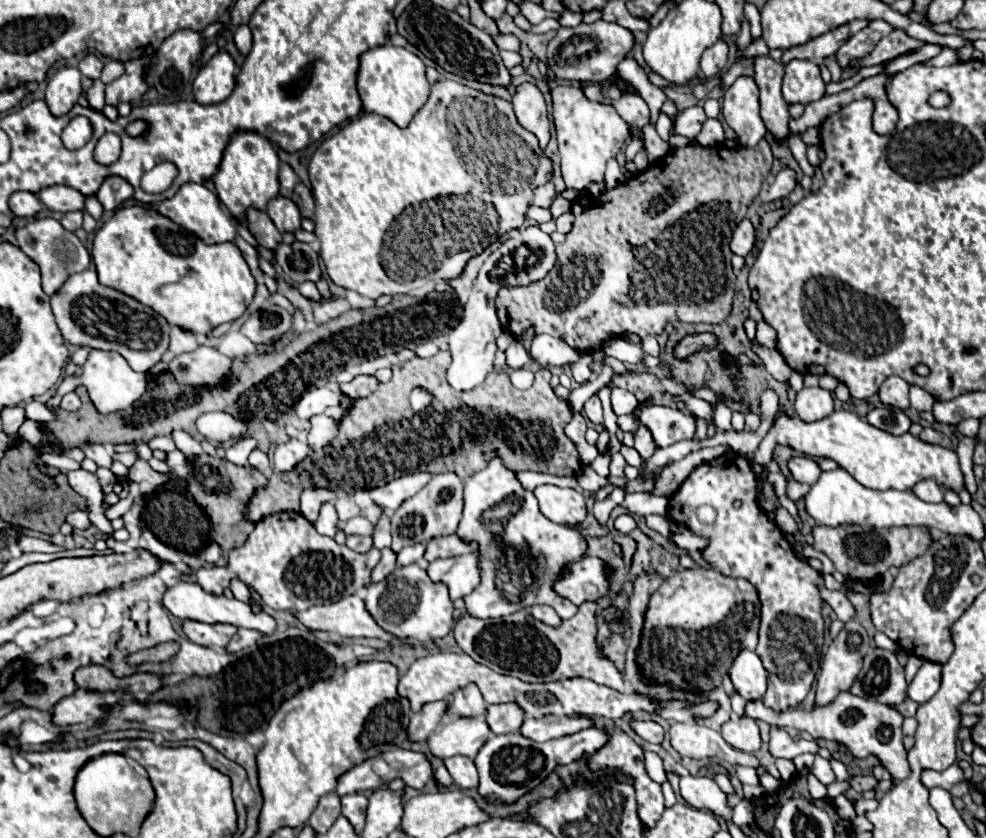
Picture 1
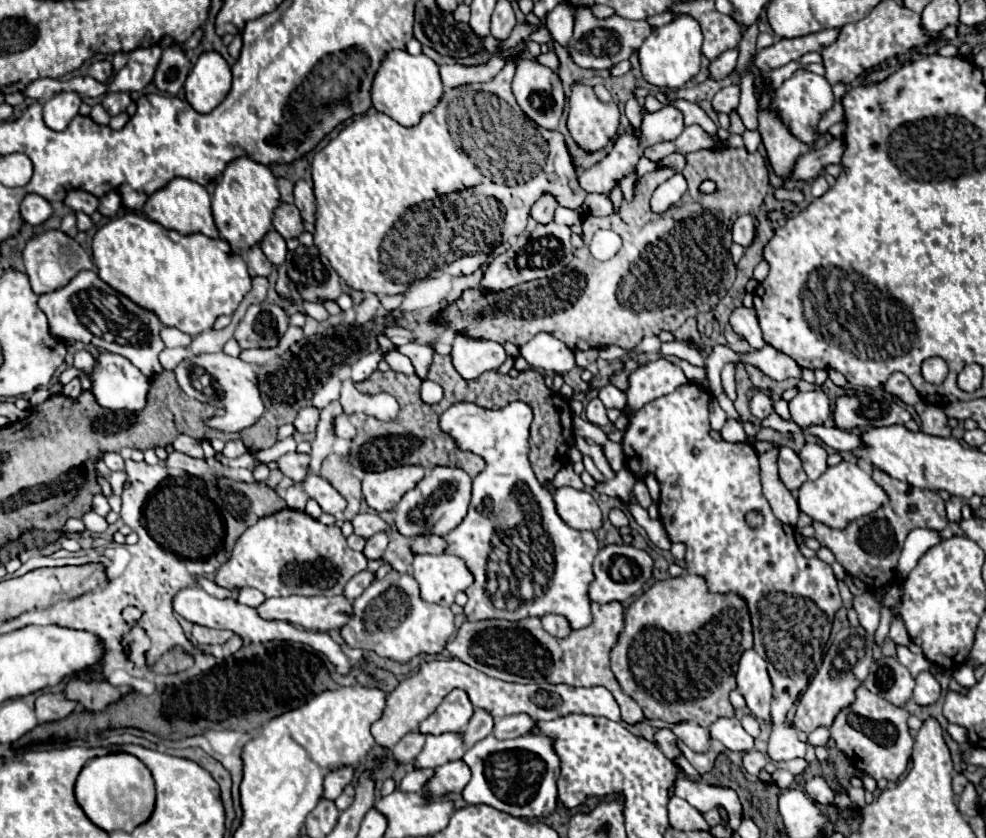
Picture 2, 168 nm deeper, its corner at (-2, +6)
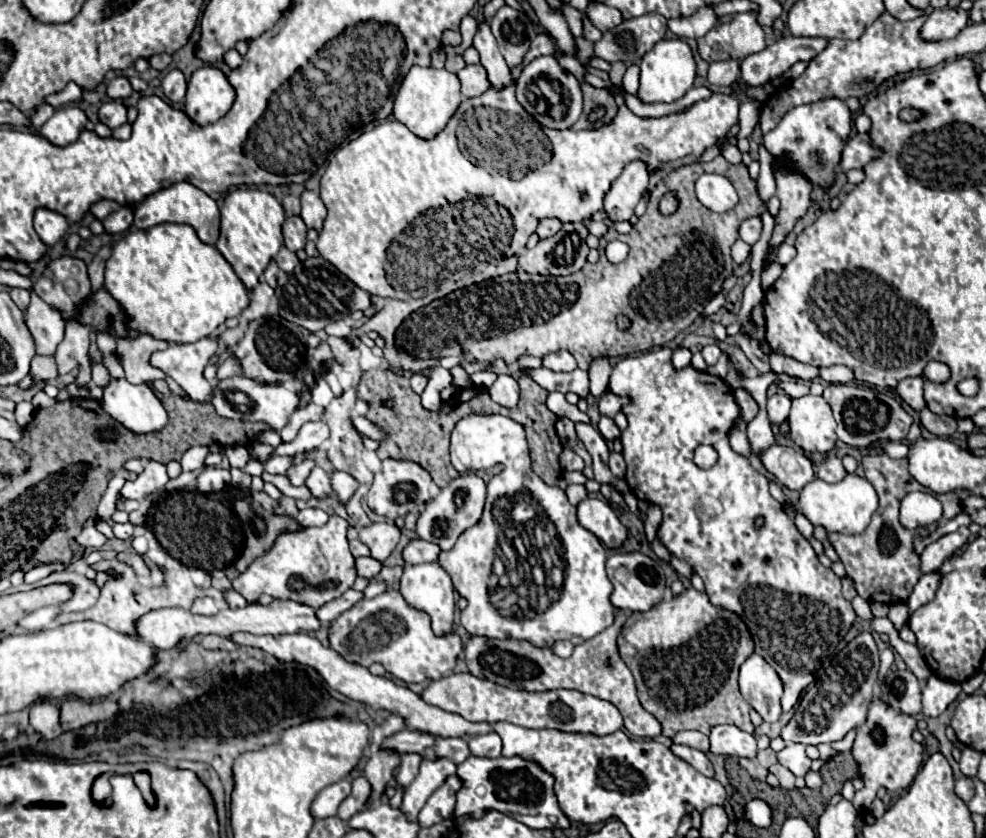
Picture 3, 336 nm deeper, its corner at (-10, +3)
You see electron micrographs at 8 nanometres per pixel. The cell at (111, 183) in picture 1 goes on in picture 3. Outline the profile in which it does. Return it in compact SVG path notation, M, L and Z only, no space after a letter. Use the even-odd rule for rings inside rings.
M120 207L118 211L110 213L102 223L104 223L104 229L108 233L124 233L132 227L132 209Z

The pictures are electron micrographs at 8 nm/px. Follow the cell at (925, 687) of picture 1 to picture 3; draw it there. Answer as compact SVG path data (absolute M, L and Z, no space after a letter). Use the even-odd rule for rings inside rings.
M932 675L922 689L922 705L924 705L922 713L926 717L942 715L956 701L960 691L962 691L960 683Z

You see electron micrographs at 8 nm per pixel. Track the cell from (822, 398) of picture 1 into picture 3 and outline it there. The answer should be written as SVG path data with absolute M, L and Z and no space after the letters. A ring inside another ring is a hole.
M806 395L792 399L790 437L804 451L828 453L836 443L836 421L824 397Z

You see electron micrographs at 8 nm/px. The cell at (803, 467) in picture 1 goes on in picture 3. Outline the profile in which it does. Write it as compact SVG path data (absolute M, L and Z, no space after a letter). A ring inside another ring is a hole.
M828 455L824 457L820 463L818 463L818 479L822 481L828 481L828 483L836 483L840 481L842 477L846 475L844 467L842 467L842 461L834 455Z

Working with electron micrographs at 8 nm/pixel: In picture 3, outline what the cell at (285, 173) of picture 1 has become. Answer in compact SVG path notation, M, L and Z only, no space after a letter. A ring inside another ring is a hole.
M286 195L282 199L282 205L286 209L286 215L300 215L300 199L294 195Z

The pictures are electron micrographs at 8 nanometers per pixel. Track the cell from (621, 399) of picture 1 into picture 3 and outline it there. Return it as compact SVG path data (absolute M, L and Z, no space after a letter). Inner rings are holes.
M606 391L602 397L600 397L600 403L598 403L598 407L600 407L600 413L602 415L608 415L608 417L614 417L616 413L620 413L622 411L622 407L626 405L626 397L618 397L616 393L612 393L612 391Z

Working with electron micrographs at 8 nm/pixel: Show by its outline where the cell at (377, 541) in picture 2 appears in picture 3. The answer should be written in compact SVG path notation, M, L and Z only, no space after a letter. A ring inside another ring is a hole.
M358 557L356 559L356 569L358 569L360 577L374 579L380 573L380 569L382 569L382 561L378 561L374 557Z

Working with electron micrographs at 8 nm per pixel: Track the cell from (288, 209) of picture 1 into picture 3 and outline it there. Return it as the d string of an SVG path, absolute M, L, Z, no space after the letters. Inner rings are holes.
M288 217L282 225L282 233L284 233L284 243L290 251L298 251L304 249L306 245L306 231L308 227L304 225L302 217Z

